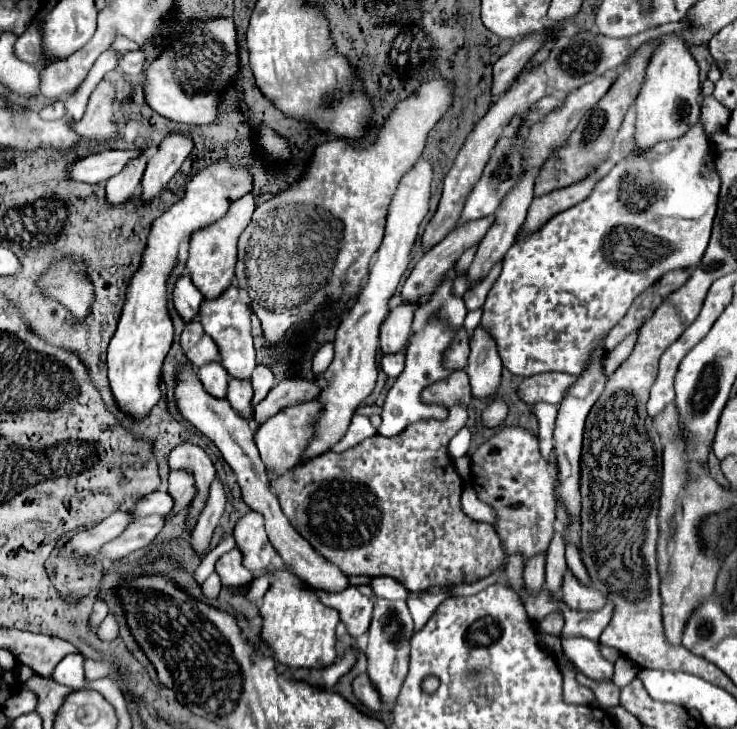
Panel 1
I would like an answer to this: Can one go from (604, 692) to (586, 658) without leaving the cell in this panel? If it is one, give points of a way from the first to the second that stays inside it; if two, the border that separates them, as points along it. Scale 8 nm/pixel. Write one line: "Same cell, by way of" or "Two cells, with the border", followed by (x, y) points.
Two cells, with the border (577, 671), (580, 671), (580, 673), (588, 677), (588, 679), (592, 679), (592, 681), (597, 681), (598, 683), (613, 682)

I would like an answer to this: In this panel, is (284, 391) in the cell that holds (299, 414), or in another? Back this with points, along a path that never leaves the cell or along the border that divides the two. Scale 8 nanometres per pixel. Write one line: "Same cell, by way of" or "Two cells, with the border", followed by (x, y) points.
Two cells, with the border (256, 429), (266, 421), (269, 421), (271, 416), (274, 416), (277, 412), (316, 399)

